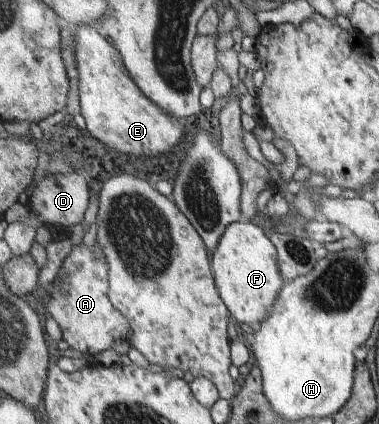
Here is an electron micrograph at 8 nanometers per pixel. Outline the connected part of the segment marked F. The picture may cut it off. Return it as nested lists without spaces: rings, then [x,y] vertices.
[[[258,220],[232,223],[211,254],[220,296],[237,323],[263,323],[272,313],[285,280],[280,276],[276,246]]]

